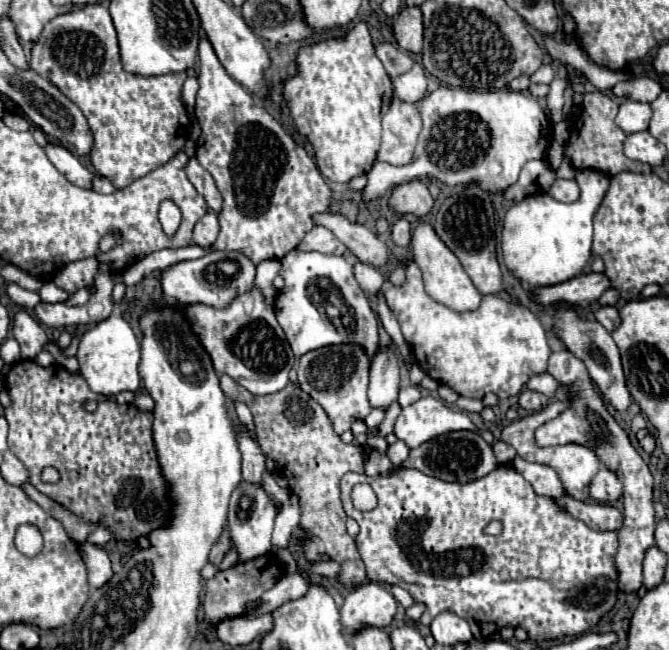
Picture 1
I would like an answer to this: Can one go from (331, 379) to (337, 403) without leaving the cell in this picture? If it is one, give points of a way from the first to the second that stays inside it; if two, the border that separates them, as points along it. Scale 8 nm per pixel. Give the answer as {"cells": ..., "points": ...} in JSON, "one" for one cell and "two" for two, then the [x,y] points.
{"cells":"one","points":[[332,391]]}

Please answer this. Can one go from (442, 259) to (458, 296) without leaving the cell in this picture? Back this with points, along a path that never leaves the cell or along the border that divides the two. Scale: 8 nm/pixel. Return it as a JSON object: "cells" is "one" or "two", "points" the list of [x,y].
{"cells":"one","points":[[448,278]]}

